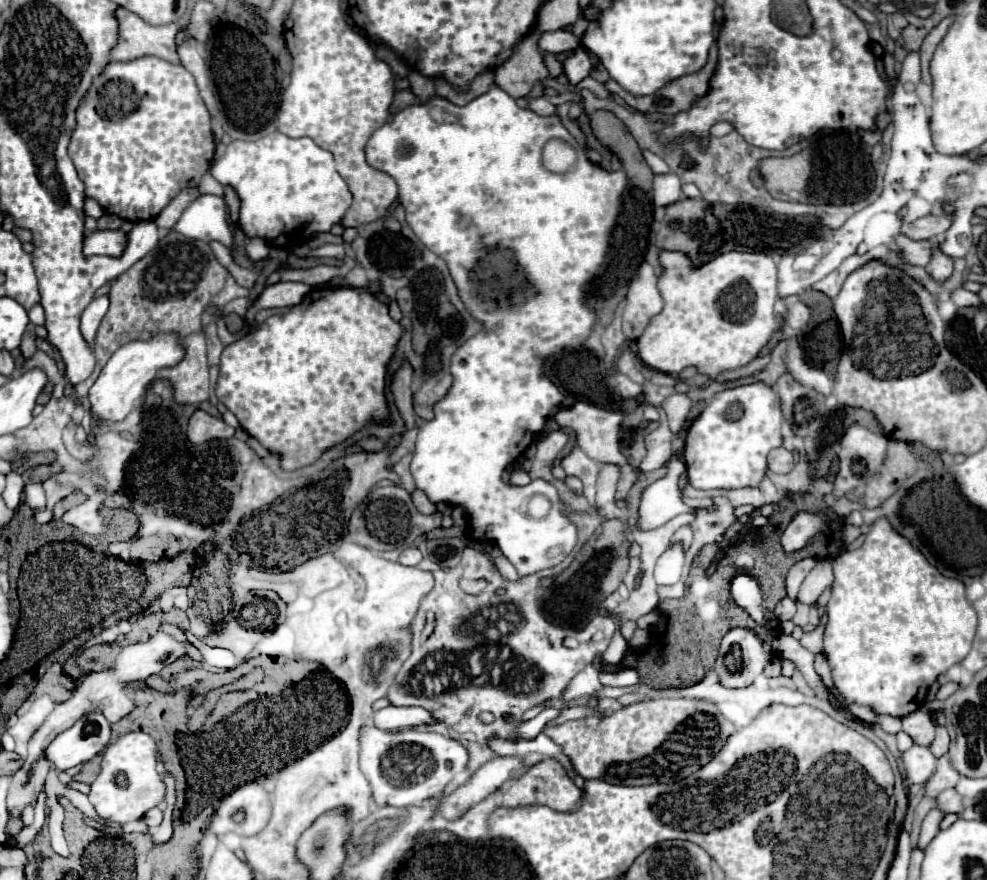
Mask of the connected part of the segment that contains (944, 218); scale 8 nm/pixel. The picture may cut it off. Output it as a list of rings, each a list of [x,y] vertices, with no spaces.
[[[930,213],[926,217],[920,217],[912,223],[902,225],[902,233],[910,239],[934,239],[936,235],[942,235],[952,225],[952,215],[948,213]]]

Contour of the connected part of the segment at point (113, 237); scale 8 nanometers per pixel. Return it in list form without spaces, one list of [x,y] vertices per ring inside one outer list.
[[[92,231],[82,239],[82,253],[90,255],[120,255],[122,243],[126,243],[124,231]]]

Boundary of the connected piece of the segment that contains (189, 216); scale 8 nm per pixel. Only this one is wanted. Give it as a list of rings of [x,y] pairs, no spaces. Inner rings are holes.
[[[200,195],[192,201],[174,229],[182,231],[182,235],[190,239],[202,239],[206,243],[220,241],[222,245],[226,243],[226,247],[232,245],[232,233],[228,235],[232,229],[226,221],[226,205],[218,195]]]

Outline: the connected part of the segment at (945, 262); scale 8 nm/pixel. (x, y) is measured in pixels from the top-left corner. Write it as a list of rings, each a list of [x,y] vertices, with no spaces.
[[[936,251],[934,253],[934,259],[930,261],[930,273],[934,277],[936,283],[944,283],[952,277],[952,271],[954,271],[954,261],[950,257],[946,257],[942,251]]]

